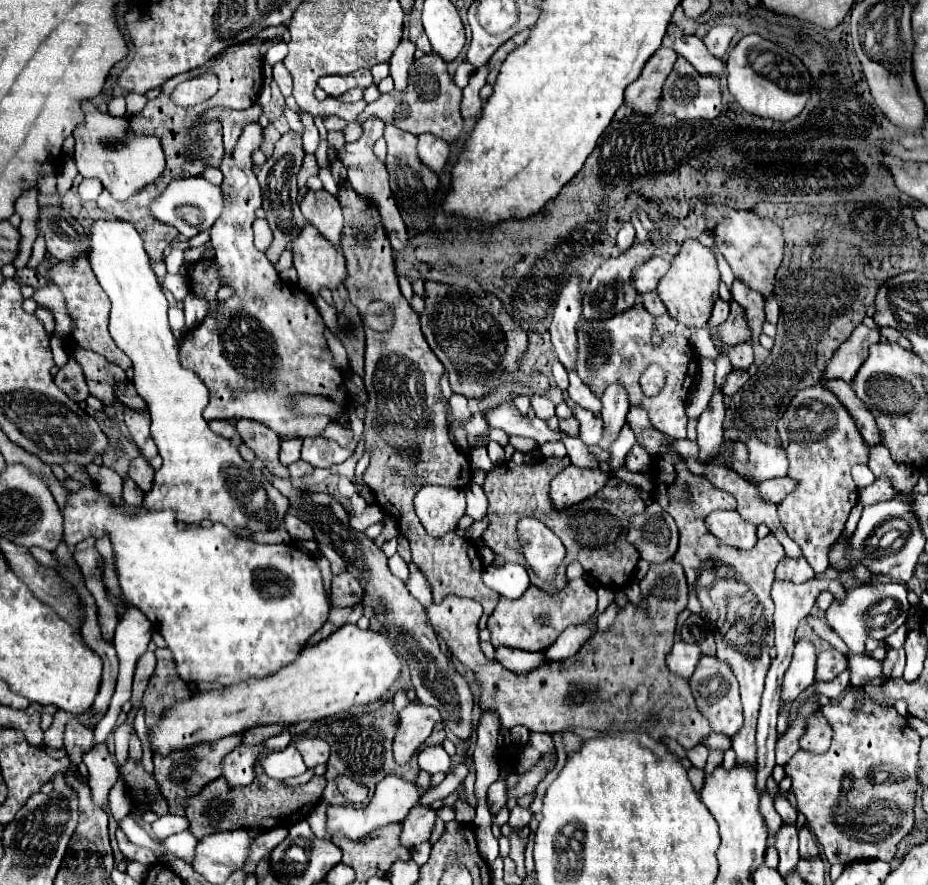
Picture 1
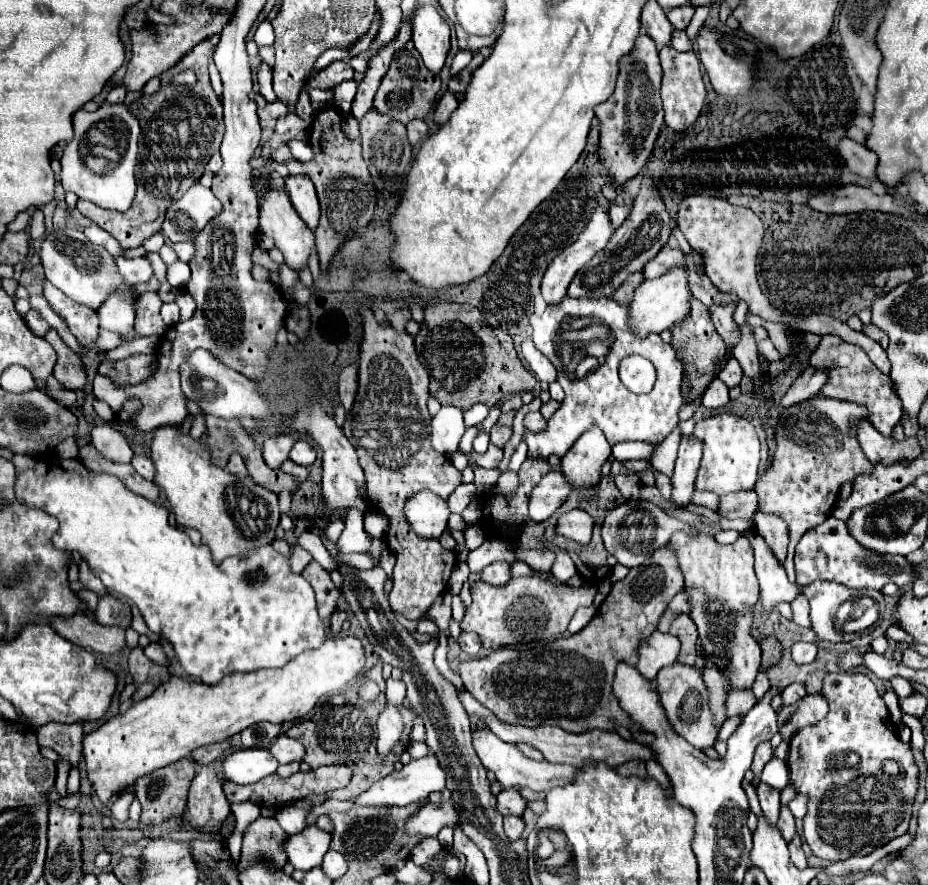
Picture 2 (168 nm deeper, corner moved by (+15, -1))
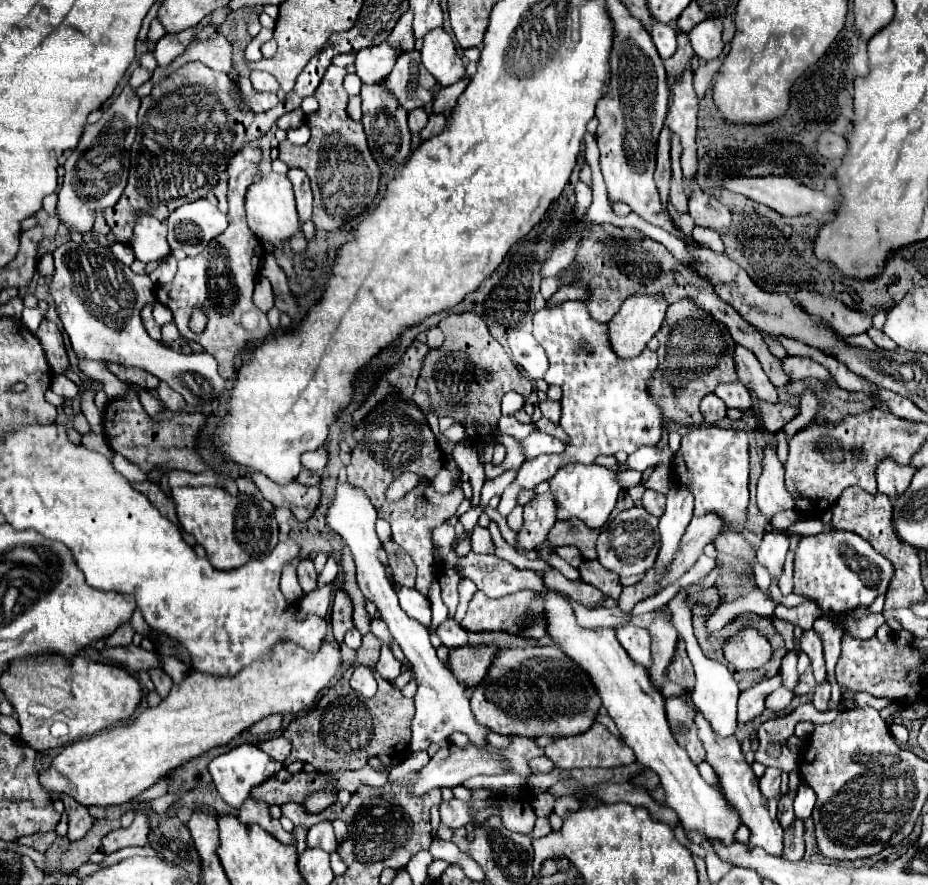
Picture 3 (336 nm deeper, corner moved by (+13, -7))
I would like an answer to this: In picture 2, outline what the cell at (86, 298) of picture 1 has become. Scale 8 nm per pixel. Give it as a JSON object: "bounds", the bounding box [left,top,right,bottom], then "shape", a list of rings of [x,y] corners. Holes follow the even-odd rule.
{"bounds":[36,274,98,350],"shape":[[[36,274],[36,278],[44,282],[44,298],[48,300],[50,308],[66,320],[66,326],[82,346],[86,346],[88,350],[94,350],[92,344],[98,336],[96,312],[92,312],[90,308],[84,308],[82,304],[76,304],[74,300],[68,300],[58,288],[52,288],[42,274]]]}

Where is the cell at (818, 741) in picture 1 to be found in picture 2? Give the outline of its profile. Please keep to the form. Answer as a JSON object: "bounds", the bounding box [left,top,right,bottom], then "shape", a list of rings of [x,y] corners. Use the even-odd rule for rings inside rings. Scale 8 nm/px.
{"bounds":[778,694,828,742],"shape":[[[808,694],[778,714],[778,728],[786,742],[800,728],[822,720],[828,714],[828,700],[822,694]]]}

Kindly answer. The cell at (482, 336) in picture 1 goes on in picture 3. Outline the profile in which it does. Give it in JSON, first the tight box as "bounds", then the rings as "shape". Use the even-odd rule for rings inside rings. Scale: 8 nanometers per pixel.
{"bounds":[412,312,532,440],"shape":[[[474,312],[450,314],[440,320],[438,328],[444,332],[444,344],[440,348],[432,348],[424,358],[412,400],[424,412],[436,410],[440,416],[454,414],[454,418],[468,428],[468,440],[486,440],[500,418],[502,396],[506,392],[530,396],[532,382],[516,368],[502,344],[490,336],[486,324]],[[484,358],[488,358],[488,370],[484,370]]]}

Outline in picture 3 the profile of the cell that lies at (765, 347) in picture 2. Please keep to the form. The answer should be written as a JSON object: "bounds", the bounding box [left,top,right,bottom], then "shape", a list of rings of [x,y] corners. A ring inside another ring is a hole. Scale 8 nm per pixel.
{"bounds":[780,356,830,382],"shape":[[[786,356],[780,360],[782,368],[786,370],[788,378],[792,382],[796,380],[806,380],[806,378],[818,378],[818,380],[828,380],[830,374],[824,366],[820,366],[818,362],[810,360],[810,358],[794,358],[794,356]]]}

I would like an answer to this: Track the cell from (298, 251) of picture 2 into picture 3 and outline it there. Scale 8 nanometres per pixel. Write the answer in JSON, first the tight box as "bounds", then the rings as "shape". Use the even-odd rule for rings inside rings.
{"bounds":[246,172,300,244],"shape":[[[270,172],[250,186],[250,190],[246,194],[246,216],[248,216],[248,226],[252,228],[252,232],[260,240],[266,240],[272,244],[290,242],[292,236],[300,232],[300,220],[296,214],[294,192],[292,192],[292,184],[286,178],[286,174]]]}

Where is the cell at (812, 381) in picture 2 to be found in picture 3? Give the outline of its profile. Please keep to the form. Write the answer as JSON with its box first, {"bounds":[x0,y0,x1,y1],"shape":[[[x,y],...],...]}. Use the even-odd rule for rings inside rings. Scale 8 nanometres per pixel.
{"bounds":[752,402,796,432],"shape":[[[762,402],[762,406],[758,408],[752,408],[754,416],[760,416],[762,422],[764,422],[764,428],[768,432],[776,432],[780,428],[784,428],[794,416],[796,416],[796,406],[792,406],[790,402],[776,402],[776,404],[768,404],[768,402]]]}

